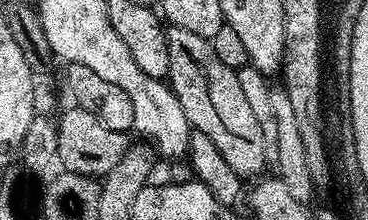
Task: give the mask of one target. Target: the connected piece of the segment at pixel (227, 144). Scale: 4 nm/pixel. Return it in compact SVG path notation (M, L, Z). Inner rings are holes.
M166 26L166 43L168 44L168 64L170 72L168 85L173 90L184 116L190 121L193 129L204 132L224 161L244 180L254 180L268 166L264 152L264 132L256 124L256 112L248 104L248 96L240 88L236 71L220 64L209 38L196 36L184 28ZM262 170L262 171L261 171Z

